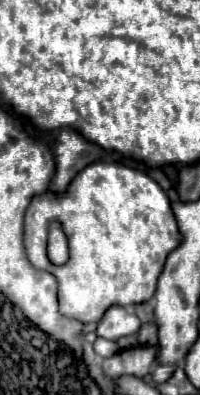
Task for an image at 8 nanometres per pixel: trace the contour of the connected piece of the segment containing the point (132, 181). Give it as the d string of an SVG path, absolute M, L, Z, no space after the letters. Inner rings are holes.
M94 162L76 174L64 198L52 198L50 192L36 196L24 220L24 250L34 268L52 272L58 278L60 312L82 320L84 324L98 322L110 306L136 306L148 302L156 292L158 276L168 254L178 248L182 234L166 192L142 170L120 162ZM50 220L58 220L70 242L70 260L64 266L54 266L46 256L46 228Z

